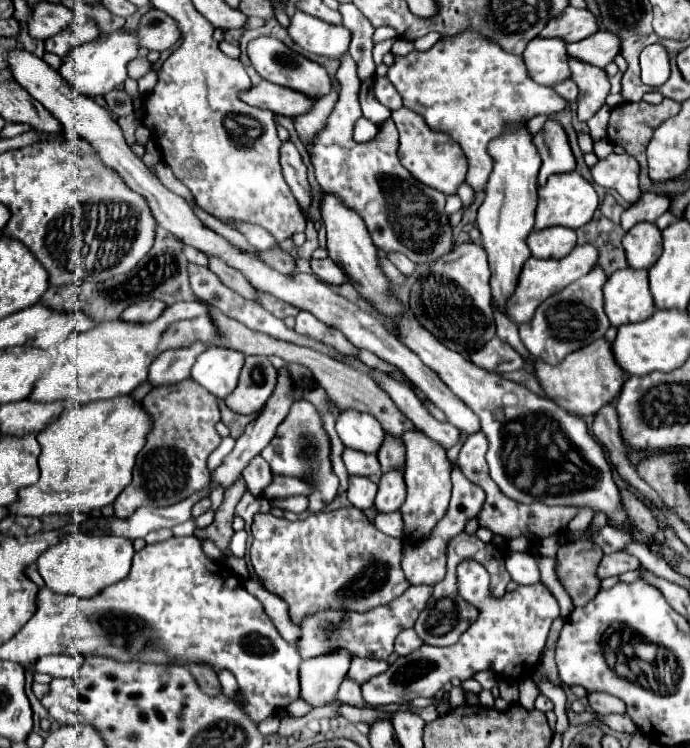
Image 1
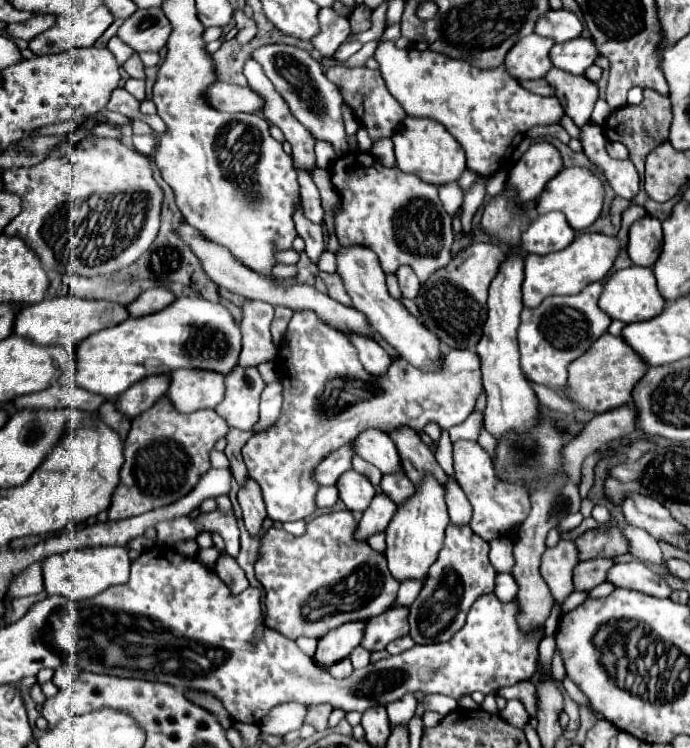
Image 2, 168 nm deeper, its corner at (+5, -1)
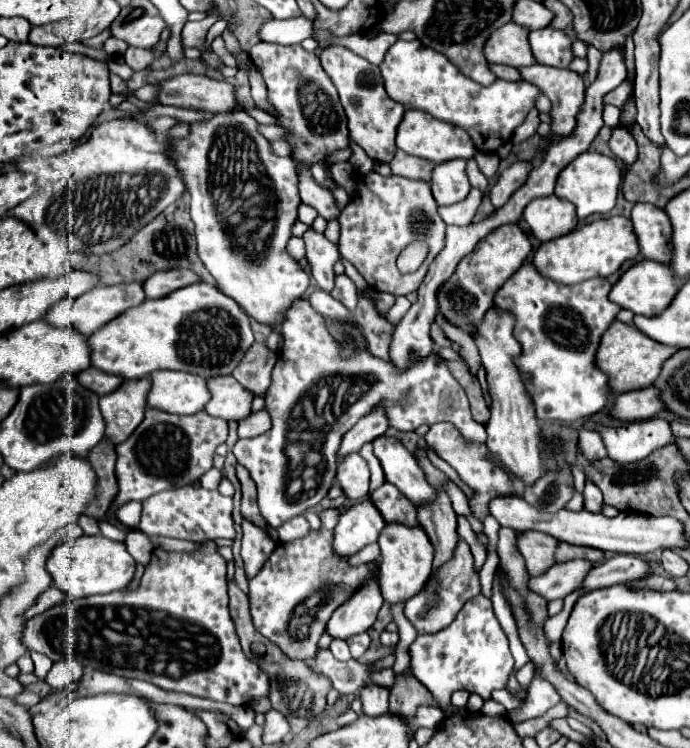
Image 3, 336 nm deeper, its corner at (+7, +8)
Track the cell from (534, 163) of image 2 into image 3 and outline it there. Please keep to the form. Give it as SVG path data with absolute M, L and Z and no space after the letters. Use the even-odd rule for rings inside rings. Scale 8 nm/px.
M516 162L516 164L512 164L510 168L506 168L506 170L498 176L494 188L490 190L490 202L492 202L492 206L494 206L494 208L504 206L504 204L508 202L508 198L528 180L530 170L532 170L532 168L528 168L528 162Z

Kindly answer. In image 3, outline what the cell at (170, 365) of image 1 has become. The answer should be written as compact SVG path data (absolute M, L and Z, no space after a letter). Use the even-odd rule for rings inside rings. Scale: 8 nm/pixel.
M126 380L116 392L100 398L100 410L106 422L106 440L112 446L124 442L144 418L144 392L148 392L148 380Z

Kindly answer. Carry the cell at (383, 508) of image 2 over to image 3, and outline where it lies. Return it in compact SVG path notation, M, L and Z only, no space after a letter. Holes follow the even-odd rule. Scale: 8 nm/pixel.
M360 502L340 514L340 520L334 528L334 554L342 558L354 556L364 546L378 540L380 530L384 528L384 520L372 502Z

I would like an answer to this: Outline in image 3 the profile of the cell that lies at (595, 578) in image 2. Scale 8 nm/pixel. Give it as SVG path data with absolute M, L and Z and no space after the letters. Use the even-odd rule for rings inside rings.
M572 560L564 564L554 564L538 576L530 576L528 590L546 598L548 602L556 598L564 598L566 594L574 592L580 586L580 580L586 576L588 568L592 568L588 560Z

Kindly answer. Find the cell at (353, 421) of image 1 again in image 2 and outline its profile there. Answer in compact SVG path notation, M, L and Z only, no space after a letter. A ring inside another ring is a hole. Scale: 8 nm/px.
M366 427L354 441L352 449L358 457L364 461L376 465L382 473L394 473L394 469L400 469L400 457L396 451L394 441L380 429Z

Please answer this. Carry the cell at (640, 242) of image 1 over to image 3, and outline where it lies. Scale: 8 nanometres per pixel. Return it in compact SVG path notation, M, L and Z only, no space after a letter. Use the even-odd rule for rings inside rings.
M636 204L632 210L632 222L640 244L640 254L648 260L670 264L672 226L668 214L652 204Z

